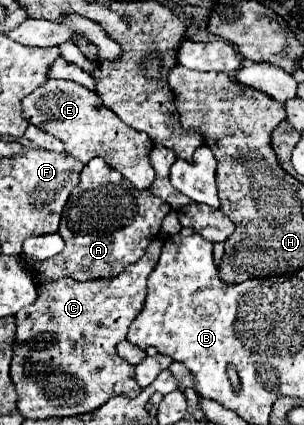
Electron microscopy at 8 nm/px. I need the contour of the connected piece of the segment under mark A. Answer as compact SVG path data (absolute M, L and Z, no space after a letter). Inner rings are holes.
M94 158L80 172L80 182L72 190L72 194L64 206L64 242L66 242L64 252L46 262L40 262L38 266L32 266L32 262L28 262L28 260L26 260L26 264L32 268L34 276L46 278L46 280L58 280L62 276L70 276L78 282L86 282L86 280L116 276L128 264L134 264L144 256L148 244L158 236L162 218L168 212L170 212L168 202L154 196L150 190L134 190L134 186L122 174L118 174L114 168L110 168L102 158Z

